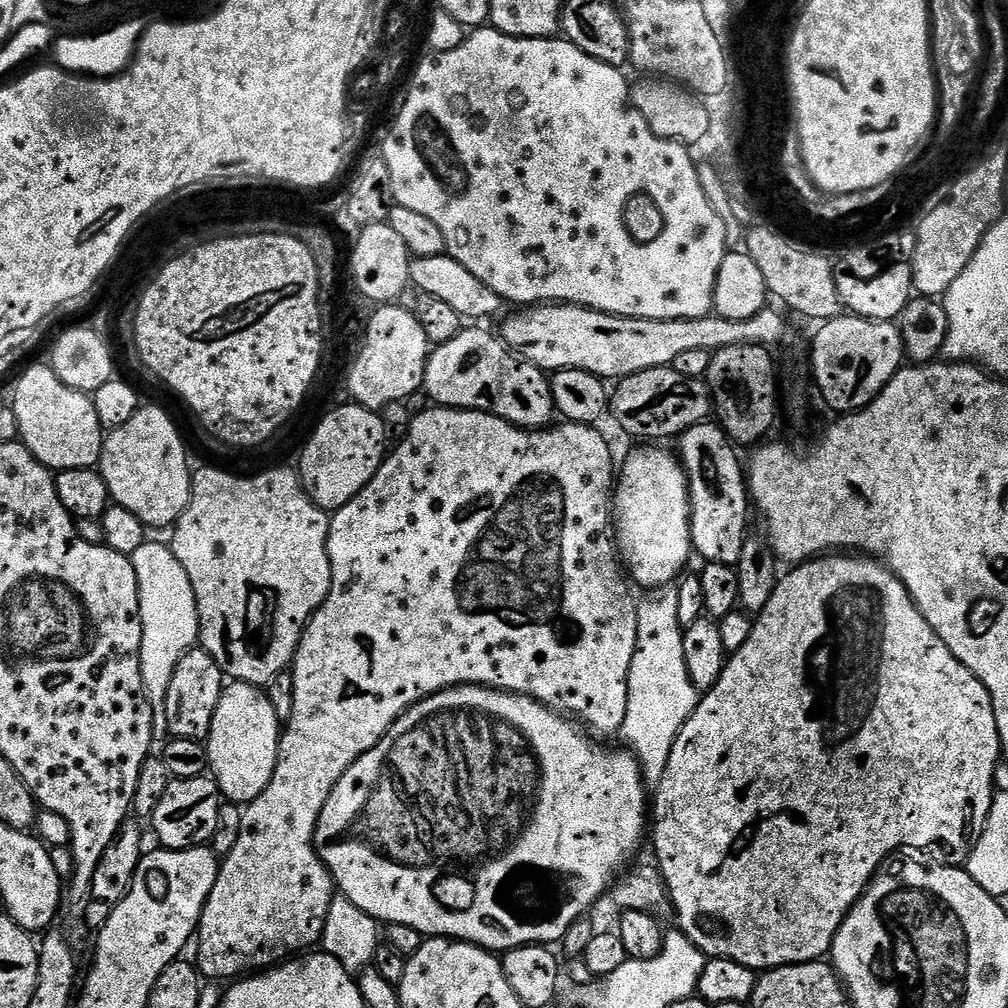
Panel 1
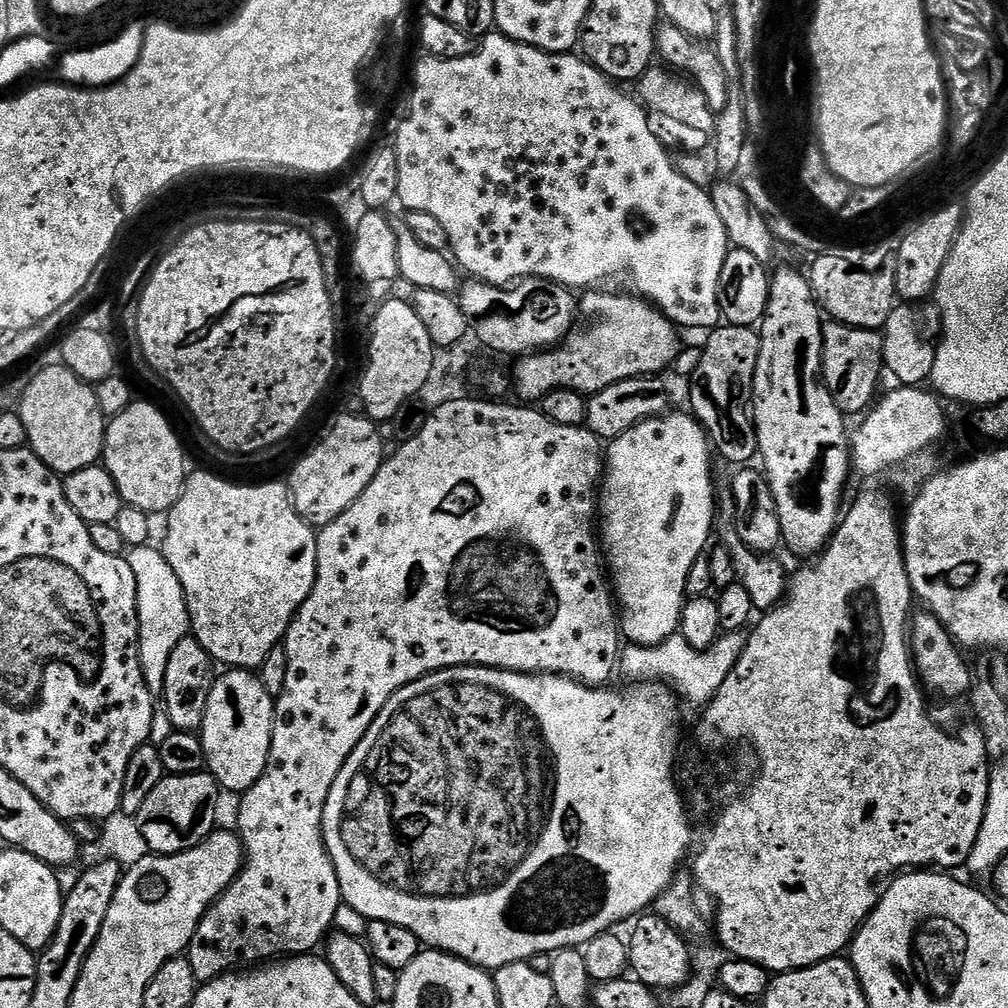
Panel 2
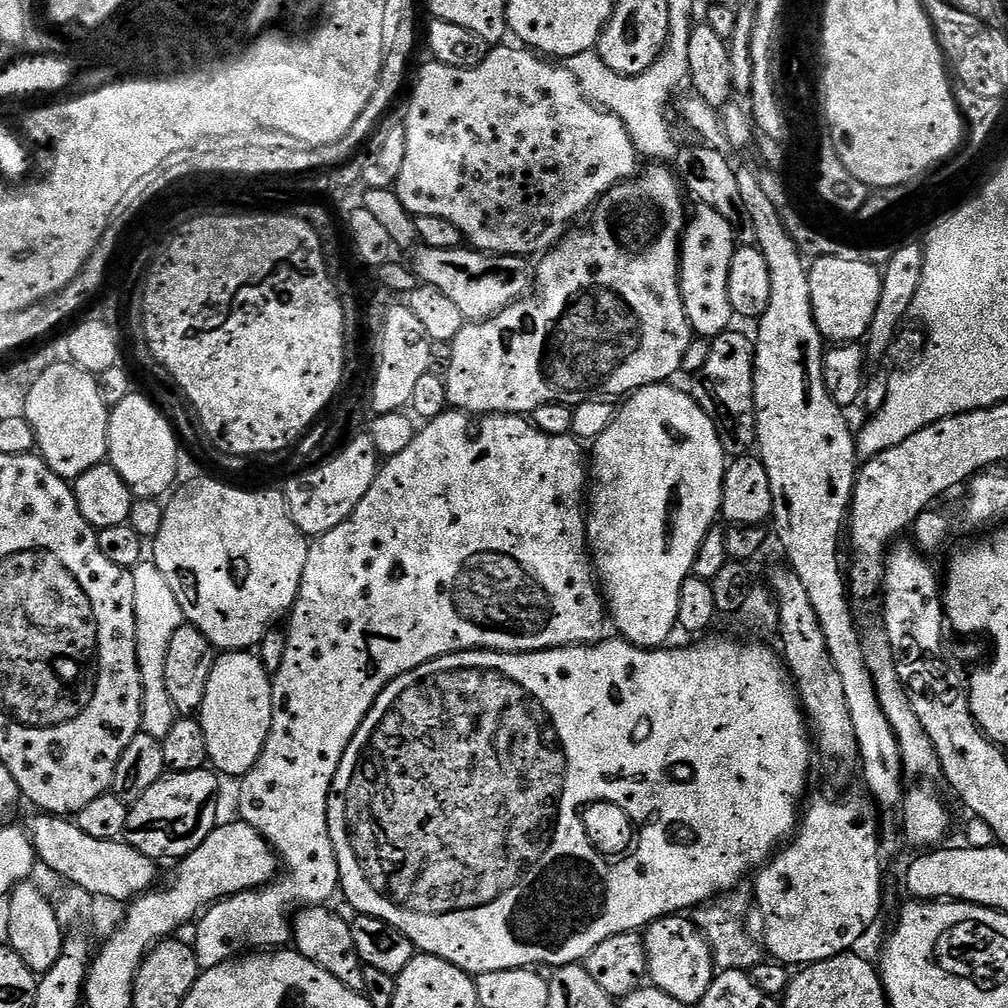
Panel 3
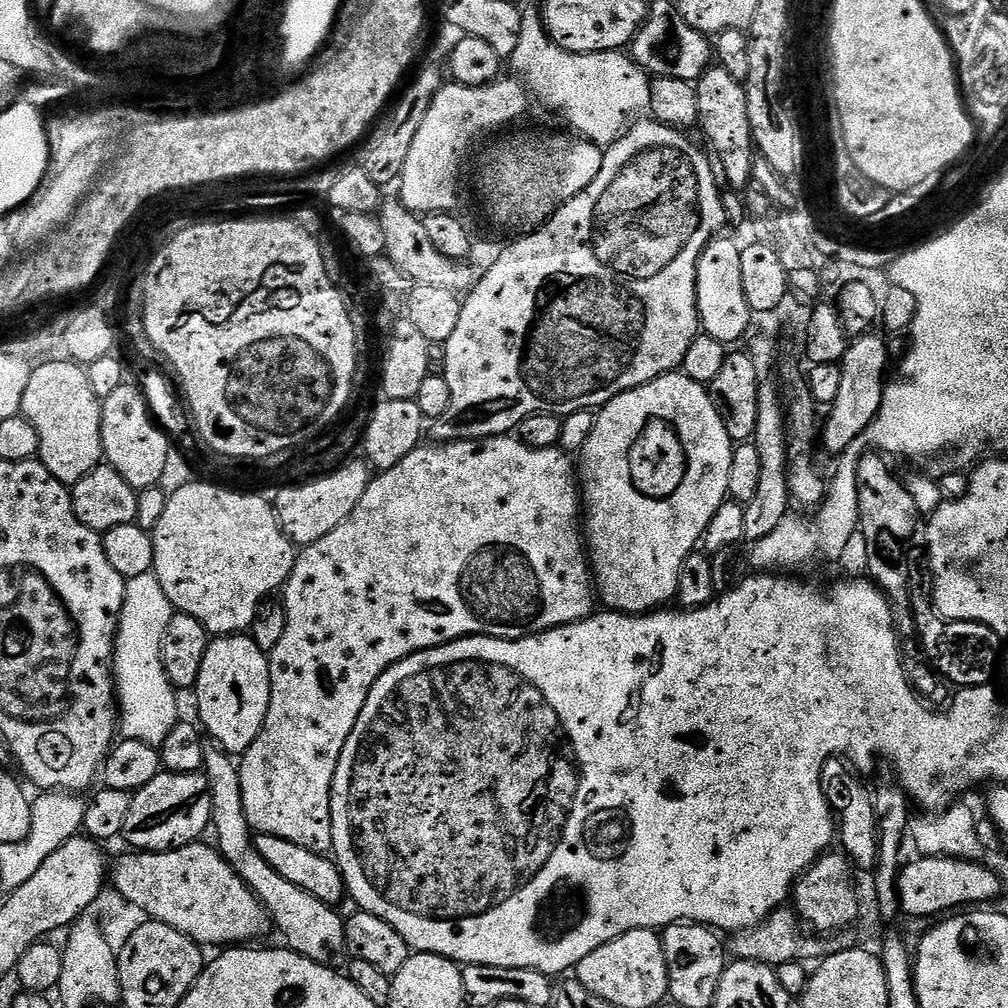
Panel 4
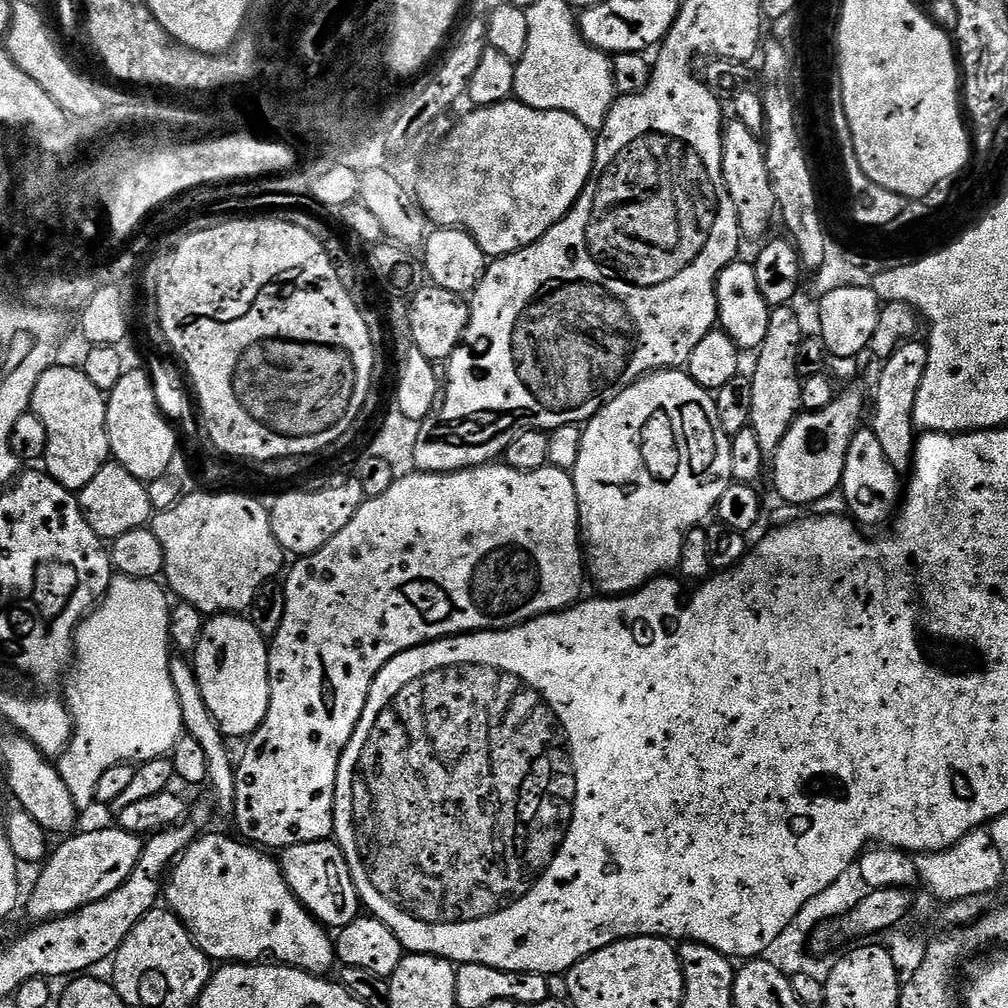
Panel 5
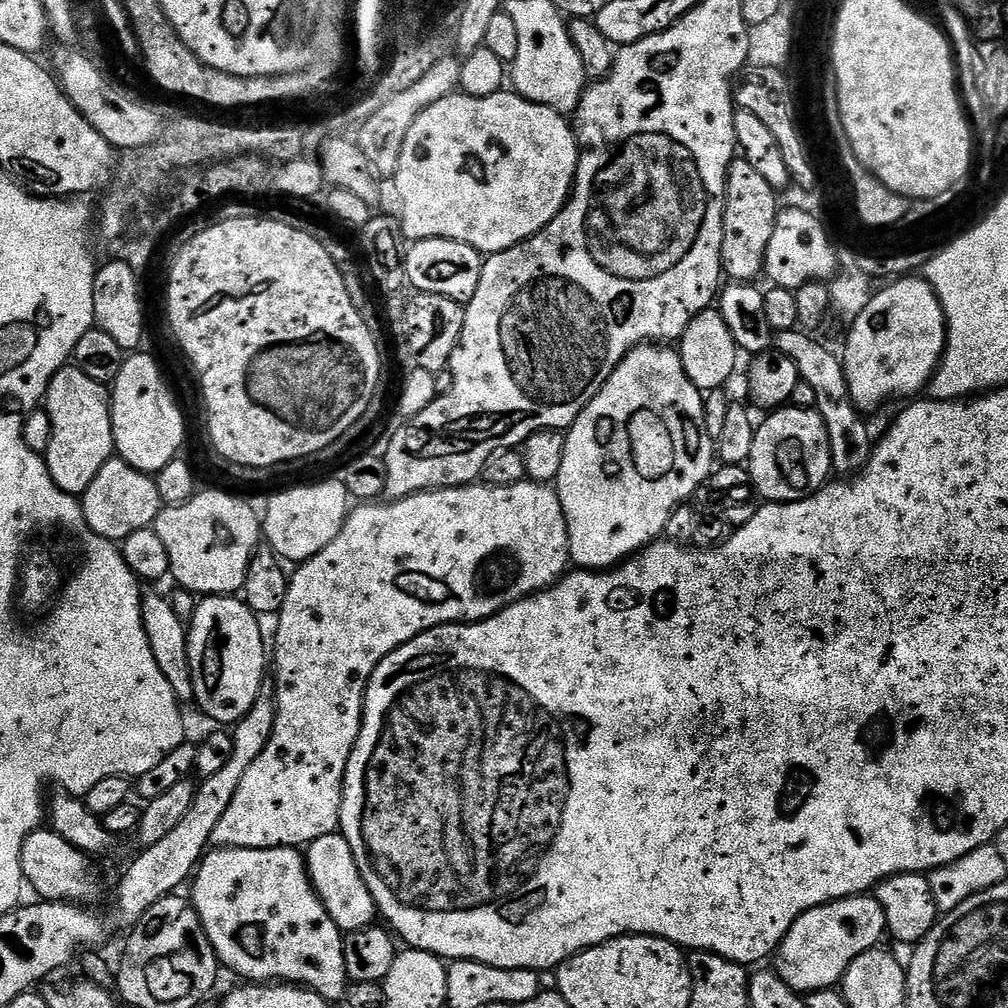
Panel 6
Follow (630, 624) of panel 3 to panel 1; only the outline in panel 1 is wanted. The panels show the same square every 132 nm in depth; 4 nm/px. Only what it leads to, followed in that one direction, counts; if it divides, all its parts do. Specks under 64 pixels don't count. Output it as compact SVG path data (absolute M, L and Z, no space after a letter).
M636 447L640 448L634 449L625 458L621 468L619 465L618 479L614 484L614 543L627 575L637 585L640 583L642 587L648 588L644 590L660 590L671 585L685 571L684 563L687 562L688 555L691 557L694 552L690 534L692 503L688 493L688 476L679 459L664 449L667 447Z

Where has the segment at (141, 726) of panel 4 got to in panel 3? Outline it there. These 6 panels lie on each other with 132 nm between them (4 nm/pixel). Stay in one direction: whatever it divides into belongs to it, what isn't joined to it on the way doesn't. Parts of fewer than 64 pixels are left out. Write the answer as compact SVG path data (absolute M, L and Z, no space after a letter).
M141 562L131 569L134 578L134 614L136 615L136 653L140 663L140 677L144 683L144 723L143 731L149 732L160 741L170 734L170 726L178 719L175 706L170 702L166 691L166 650L170 647L170 637L176 633L178 626L186 621L174 590L162 575L162 570L151 562Z

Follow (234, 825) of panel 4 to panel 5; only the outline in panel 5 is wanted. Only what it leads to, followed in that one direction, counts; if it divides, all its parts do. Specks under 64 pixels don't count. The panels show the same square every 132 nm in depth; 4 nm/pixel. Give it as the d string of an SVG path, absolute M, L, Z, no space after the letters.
M176 654L171 657L170 662L170 682L174 682L174 694L178 694L178 706L182 706L182 718L184 719L184 730L187 735L194 738L194 742L198 742L198 746L202 746L202 751L206 753L206 770L208 771L207 787L212 787L210 793L211 799L214 801L215 807L224 816L231 817L236 810L236 764L234 756L232 760L232 752L228 749L229 741L223 732L220 731L220 725L216 723L215 718L210 714L210 706L206 706L206 698L202 698L202 686L198 686L198 678L196 677L196 669L191 663L188 664L183 655Z

